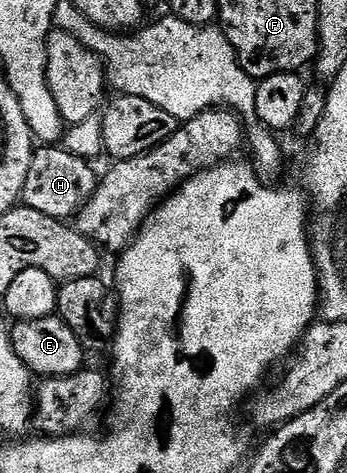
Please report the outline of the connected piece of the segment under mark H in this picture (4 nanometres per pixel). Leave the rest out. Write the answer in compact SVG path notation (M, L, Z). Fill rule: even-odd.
M38 146L34 149L32 166L28 166L28 178L24 178L24 190L22 191L21 203L32 210L40 210L40 214L48 214L48 218L69 221L77 217L86 199L93 194L98 187L99 177L94 176L91 161L81 160L79 156L74 156L67 152L62 146Z

